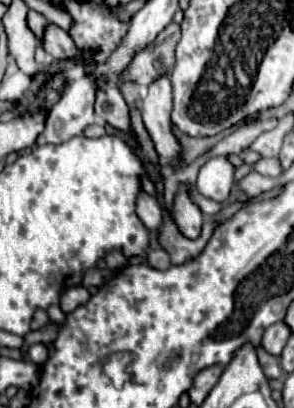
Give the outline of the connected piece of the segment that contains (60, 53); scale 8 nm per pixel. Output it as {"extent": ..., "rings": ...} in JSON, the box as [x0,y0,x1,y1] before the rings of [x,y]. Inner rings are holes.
{"extent":[42,23,78,59],"rings":[[[48,23],[44,29],[42,47],[54,59],[70,59],[70,57],[78,55],[78,49],[76,49],[72,37],[54,23]]]}

